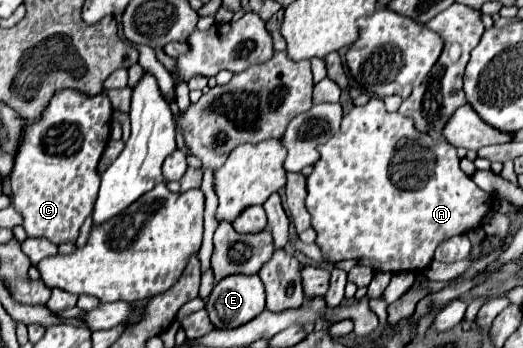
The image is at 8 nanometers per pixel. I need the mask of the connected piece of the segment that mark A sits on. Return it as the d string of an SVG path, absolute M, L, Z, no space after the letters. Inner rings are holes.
M373 96L365 106L355 106L341 122L341 130L337 132L337 136L333 136L329 142L325 142L321 148L321 158L315 164L315 170L307 176L307 210L311 214L311 222L313 228L317 230L317 244L323 248L323 254L329 262L339 262L339 260L347 260L347 258L359 258L361 264L373 268L373 270L381 270L381 272L423 272L431 260L433 254L437 250L437 246L441 242L445 242L451 236L457 234L467 234L469 230L475 230L483 224L483 218L495 208L495 198L491 194L487 194L485 190L481 190L461 168L459 168L459 156L455 146L451 146L447 140L437 140L431 144L431 136L421 134L415 130L413 120L401 116L399 112L387 112L385 104L381 98Z

